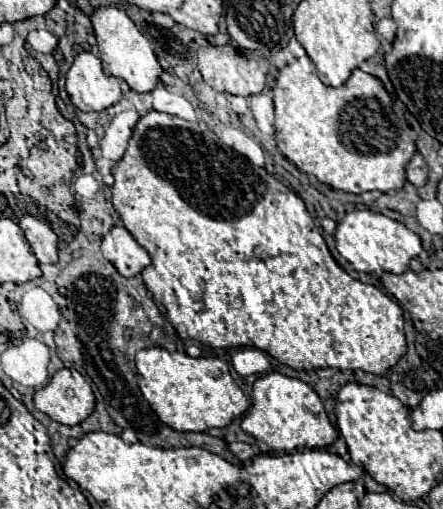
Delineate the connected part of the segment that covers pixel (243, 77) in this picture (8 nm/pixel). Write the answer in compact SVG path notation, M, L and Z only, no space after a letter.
M222 45L222 47L200 47L198 49L198 69L204 77L204 81L222 93L230 93L230 95L242 95L242 97L250 97L260 93L266 87L266 73L270 69L268 59L258 51L244 51L232 45Z

